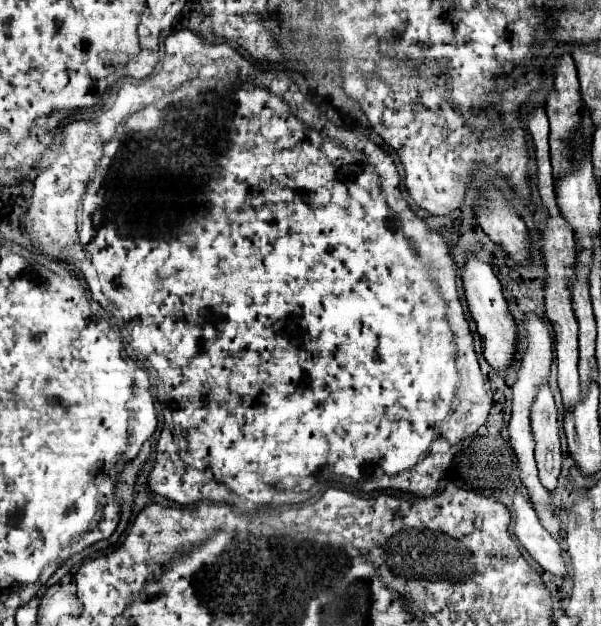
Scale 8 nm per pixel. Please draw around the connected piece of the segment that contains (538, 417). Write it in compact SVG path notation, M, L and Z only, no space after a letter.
M543 386L531 410L531 428L535 436L535 460L539 468L539 480L547 490L557 488L561 474L561 444L557 426L557 408L549 386Z

